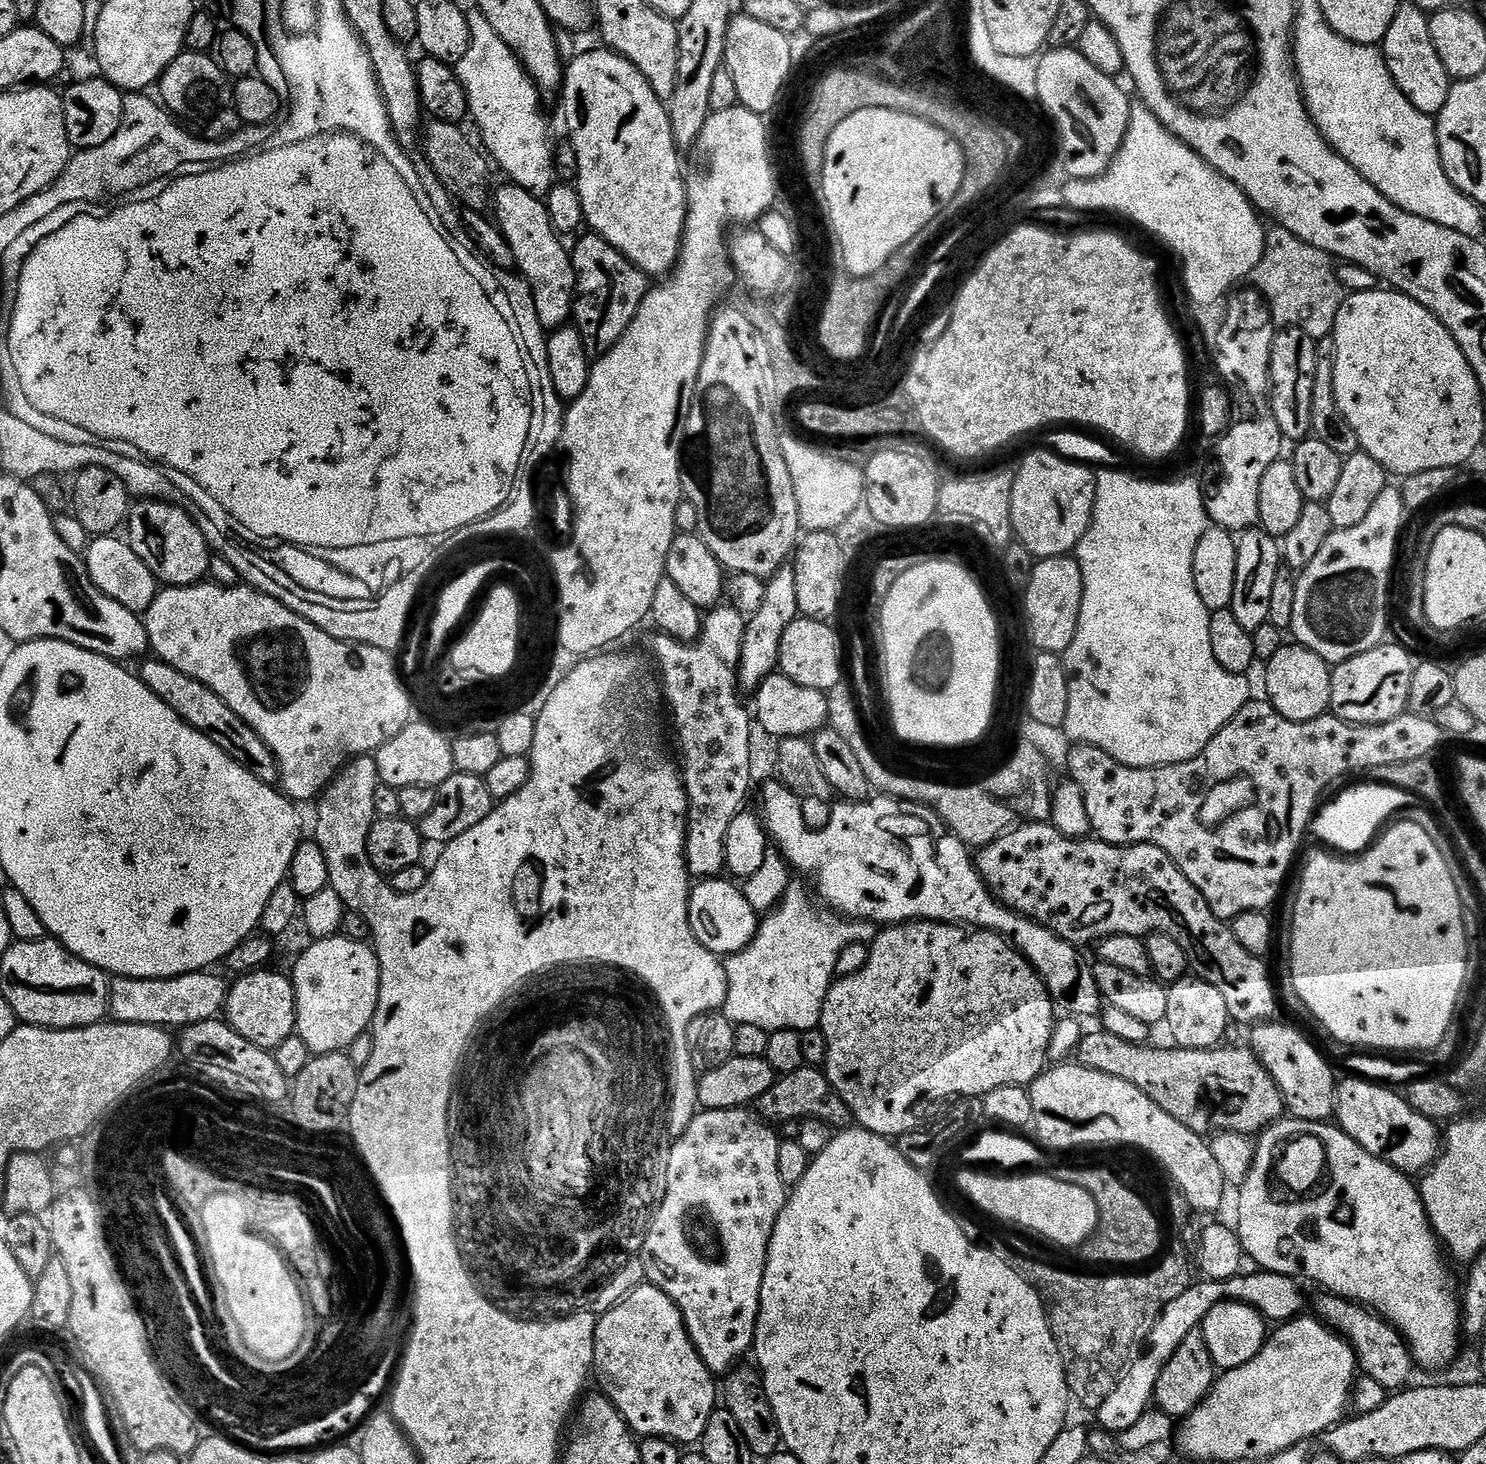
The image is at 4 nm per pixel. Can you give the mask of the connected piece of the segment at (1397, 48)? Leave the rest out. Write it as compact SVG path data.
M1414 2L1401 3L1394 14L1394 22L1390 22L1388 32L1384 35L1382 51L1398 90L1402 90L1408 101L1422 110L1422 114L1436 118L1446 106L1446 98L1454 81L1446 66L1442 66L1438 50L1434 50L1428 18L1429 13L1422 11Z

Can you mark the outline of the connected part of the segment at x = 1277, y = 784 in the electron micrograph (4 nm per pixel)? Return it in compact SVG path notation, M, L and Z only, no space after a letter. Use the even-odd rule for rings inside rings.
M1249 699L1248 703L1214 734L1214 738L1205 748L1192 760L1183 760L1180 764L1162 764L1155 768L1135 768L1126 766L1118 762L1106 750L1102 750L1093 744L1077 743L1068 752L1068 772L1067 775L1078 782L1078 787L1082 790L1082 798L1086 798L1086 814L1090 814L1090 826L1095 839L1104 840L1108 844L1153 844L1158 846L1169 858L1176 863L1186 874L1186 878L1206 898L1210 910L1218 919L1231 922L1243 912L1262 912L1271 909L1271 904L1280 896L1280 887L1284 884L1284 879L1288 876L1288 867L1292 864L1292 859L1296 856L1296 851L1300 848L1300 839L1304 832L1309 831L1310 825L1318 811L1321 803L1320 795L1327 790L1328 784L1335 782L1339 776L1344 776L1347 772L1356 772L1359 768L1374 770L1378 766L1390 766L1398 762L1410 762L1414 758L1423 756L1431 757L1432 751L1440 744L1440 739L1445 739L1446 733L1439 728L1432 718L1426 716L1413 716L1405 714L1394 718L1385 724L1348 724L1345 720L1340 720L1337 716L1325 714L1307 720L1306 722L1294 722L1282 714L1278 714L1276 707L1267 699Z

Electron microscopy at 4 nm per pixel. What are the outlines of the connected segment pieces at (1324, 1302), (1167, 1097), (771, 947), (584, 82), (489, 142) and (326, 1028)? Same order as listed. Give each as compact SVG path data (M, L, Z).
M1320 1294L1314 1312L1333 1332L1339 1332L1356 1351L1359 1371L1374 1378L1374 1382L1379 1382L1389 1394L1395 1394L1413 1383L1412 1371L1417 1371L1418 1365L1412 1359L1412 1349L1399 1330L1393 1328L1383 1316L1377 1316L1355 1300L1343 1300L1331 1294Z
M1103 1030L1085 1031L1074 1060L1090 1070L1098 1070L1098 1074L1110 1074L1122 1078L1122 1082L1130 1082L1130 1086L1138 1086L1154 1106L1162 1106L1170 1118L1178 1118L1182 1126L1201 1134L1215 1130L1251 1137L1285 1115L1282 1094L1251 1047L1217 1046L1206 1050L1148 1047L1147 1043L1122 1042L1122 1038Z
M792 882L776 907L759 921L753 941L740 953L727 957L722 976L728 985L728 993L722 1011L733 1024L762 1026L762 1030L768 1033L778 1030L802 1033L820 1027L822 1006L826 1002L826 994L837 979L836 967L842 950L846 950L846 946L854 942L871 945L878 935L878 928L871 920L842 916L813 900L808 897L808 892L802 885Z
M603 50L604 52L584 52L581 54L576 54L572 56L571 59L567 61L566 67L564 69L564 82L562 85L562 93L564 92L564 124L568 127L568 132L572 135L572 140L570 140L570 147L577 152L577 160L578 160L578 191L580 194L580 201L582 202L582 206L584 207L584 219L586 221L587 227L589 228L595 235L602 237L606 242L610 242L610 246L614 246L617 250L620 251L622 255L626 257L626 259L636 265L637 268L640 269L641 272L644 273L645 276L649 278L655 278L655 276L664 276L667 274L668 271L675 269L677 267L680 253L682 251L682 241L684 239L684 224L688 221L688 189L686 187L686 176L685 173L682 171L682 164L680 168L680 157L681 153L678 151L677 144L675 142L674 134L671 130L671 118L669 116L669 109L666 107L665 101L662 101L657 98L654 94L654 90L650 86L650 82L644 75L639 72L639 70L632 65L629 60L621 56L618 52L613 52L611 50Z
M479 8L467 9L467 24L470 26L470 46L456 69L466 90L469 115L474 118L485 144L483 147L513 183L535 196L545 197L552 190L556 177L554 150L548 138L541 93L497 31L484 23Z
M343 934L332 935L324 940L313 939L308 949L296 960L296 969L290 979L296 991L295 1035L306 1042L315 1055L325 1056L331 1052L344 1052L358 1034L369 1031L380 997L380 963L376 949L363 940L351 940Z

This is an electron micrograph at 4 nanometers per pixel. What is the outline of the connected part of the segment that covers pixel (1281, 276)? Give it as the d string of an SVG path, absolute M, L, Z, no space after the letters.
M1273 227L1264 241L1264 256L1250 280L1271 309L1277 325L1301 328L1317 338L1333 335L1336 315L1342 303L1342 287L1337 276L1337 265L1327 252L1299 240L1285 228Z

